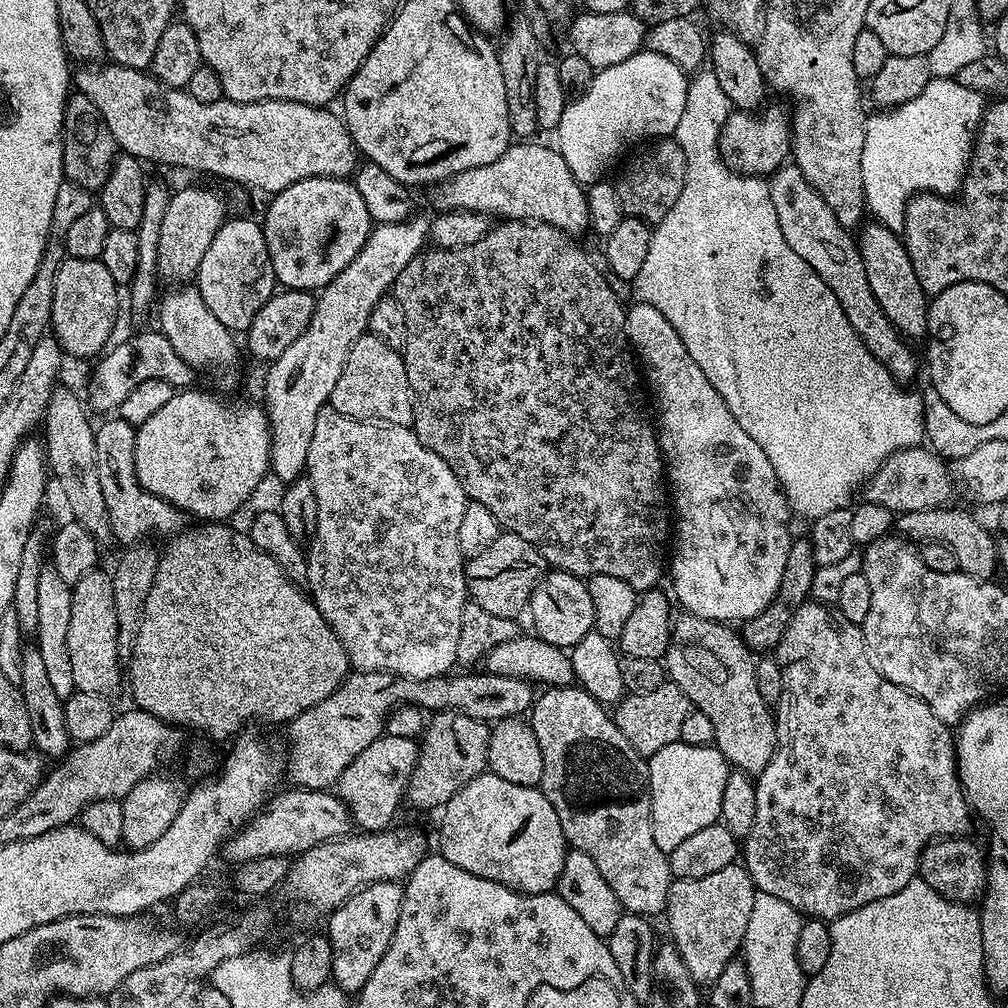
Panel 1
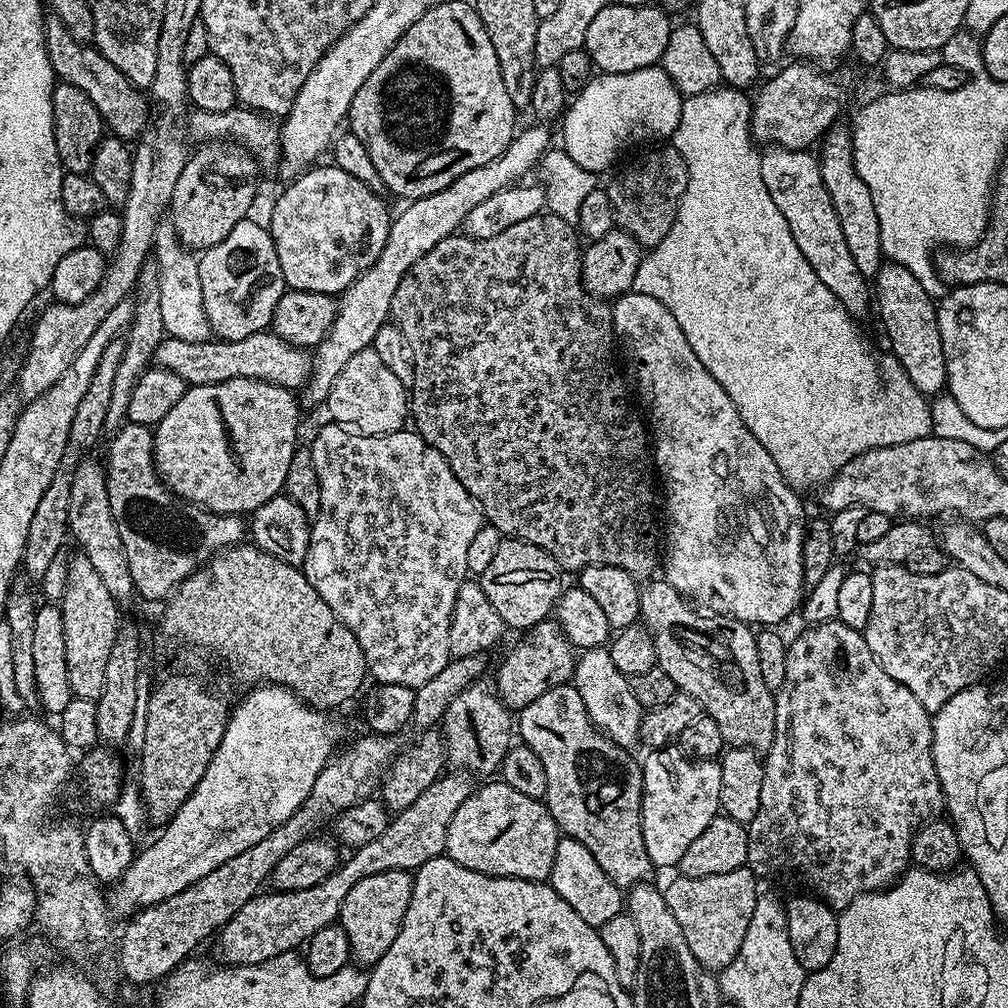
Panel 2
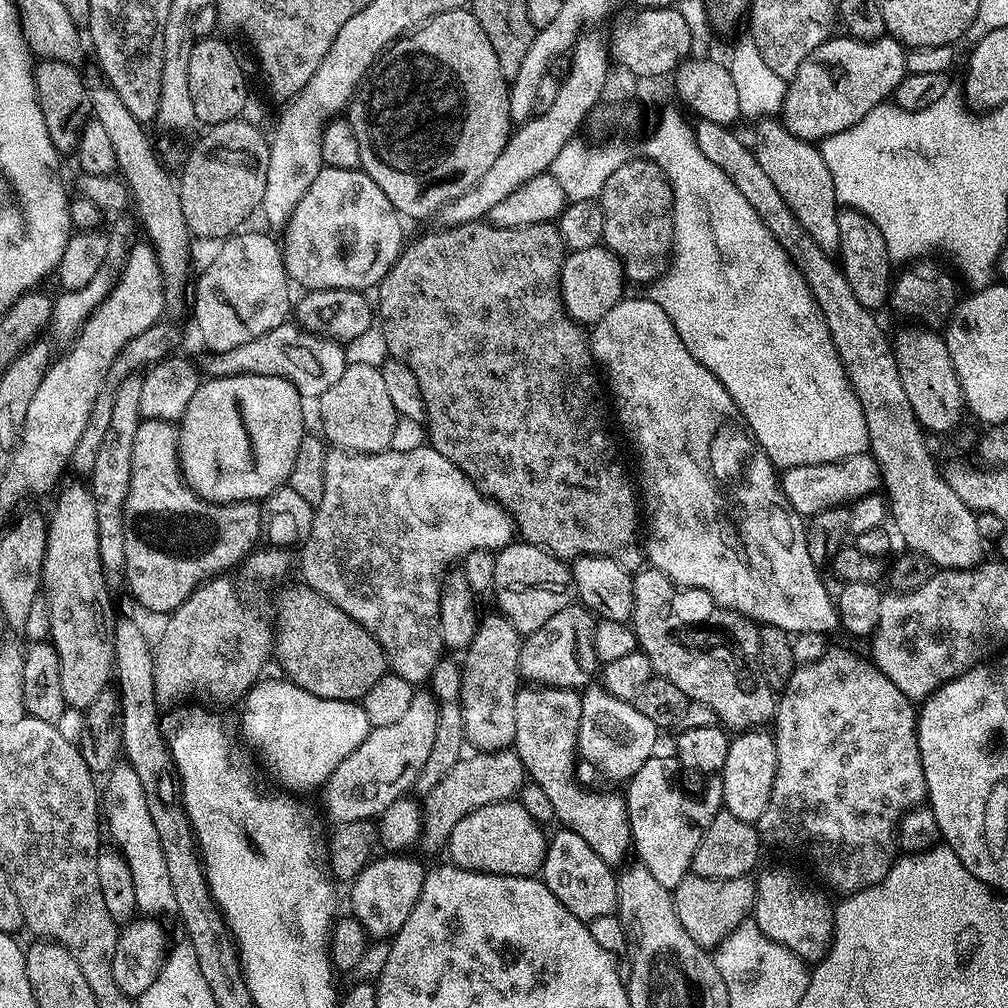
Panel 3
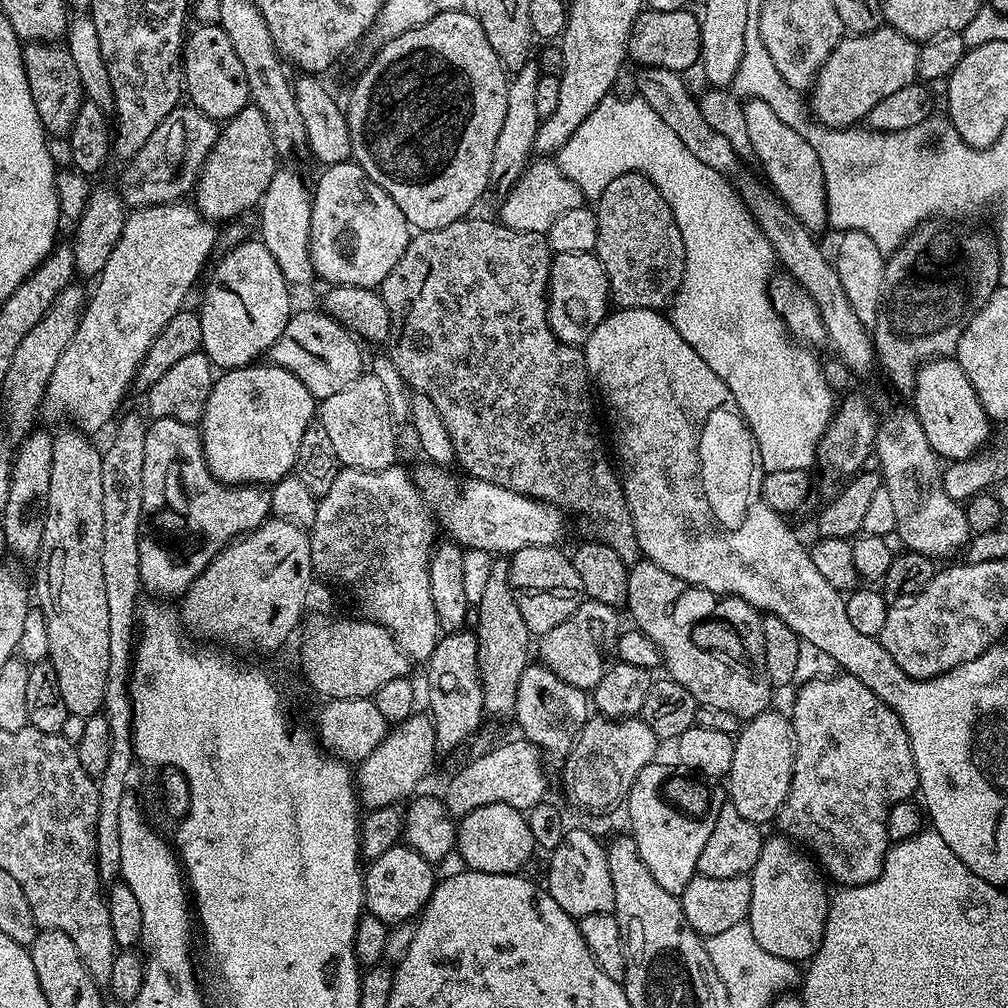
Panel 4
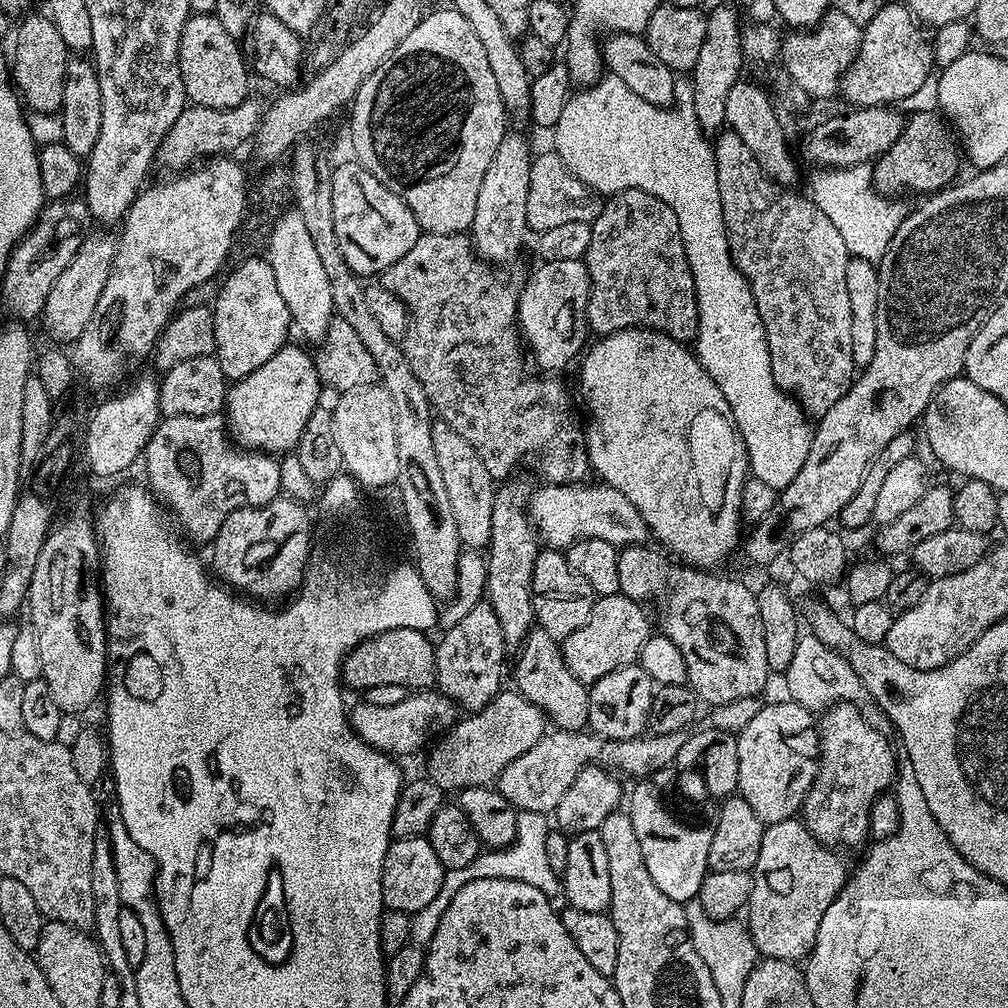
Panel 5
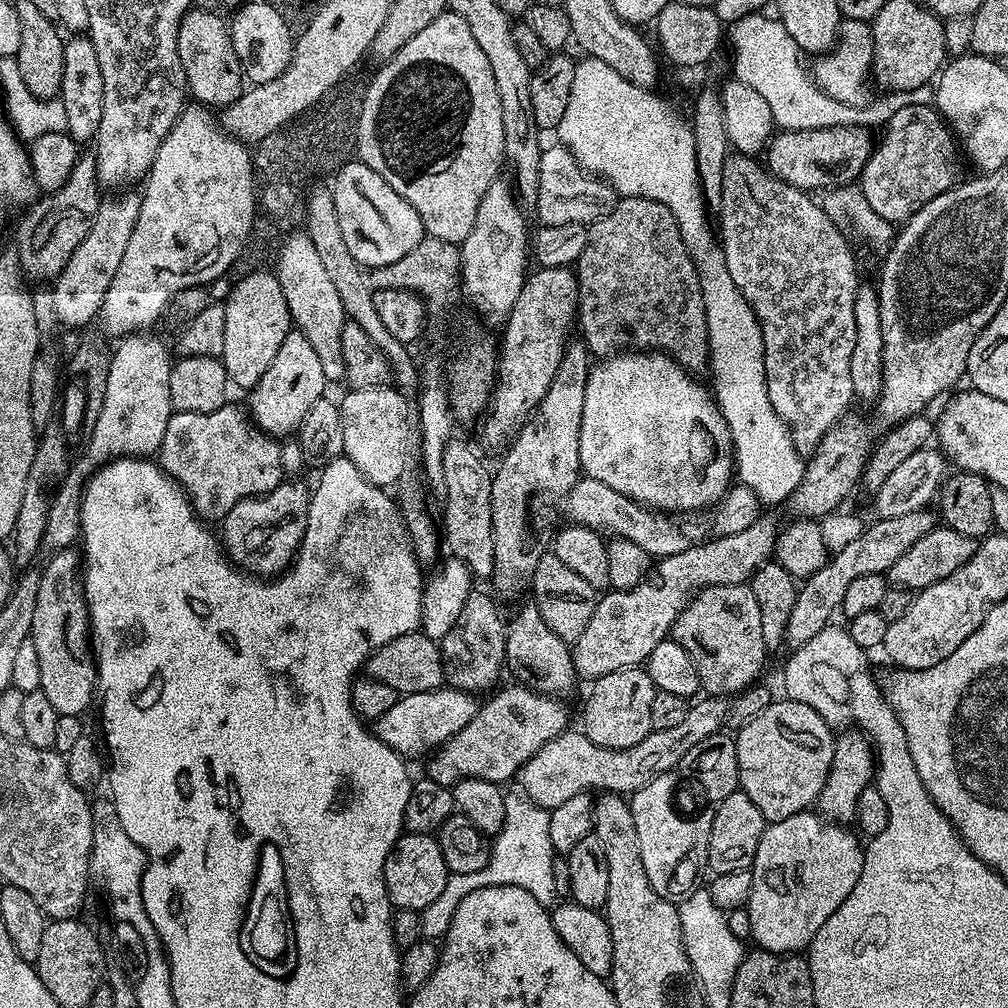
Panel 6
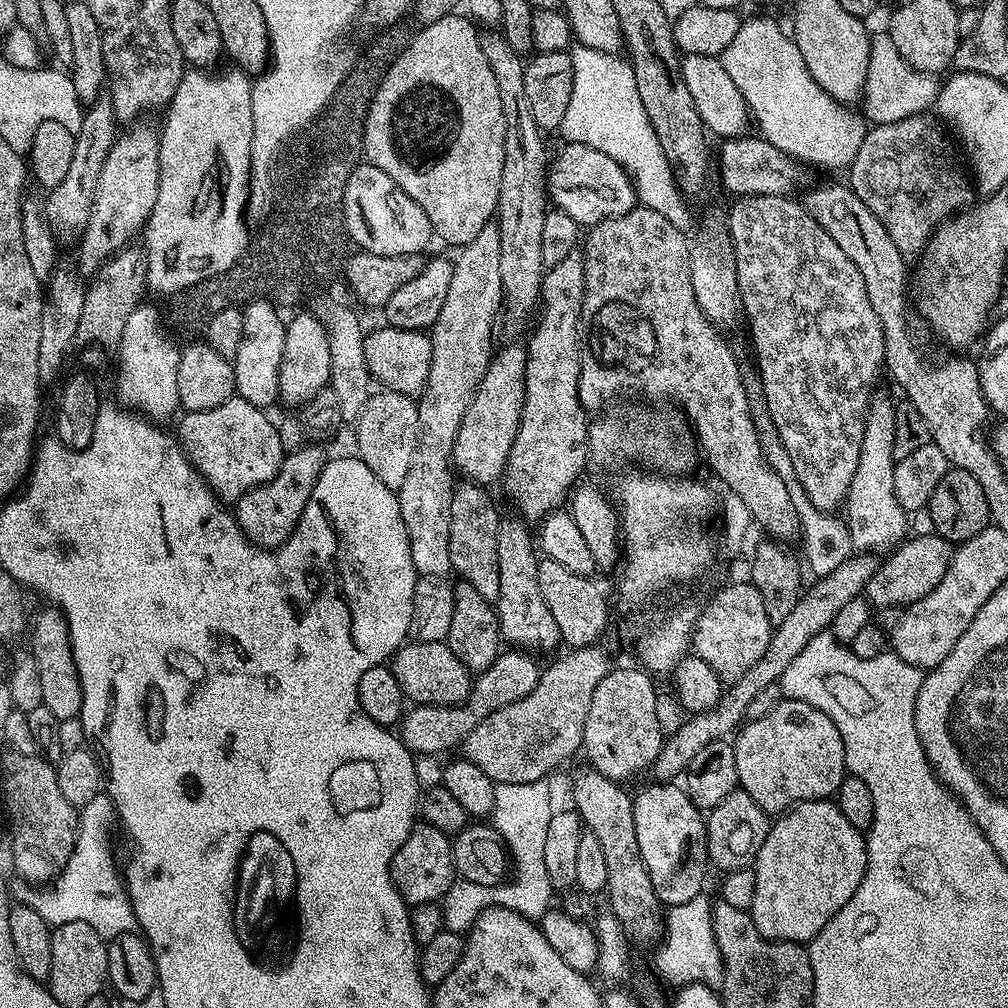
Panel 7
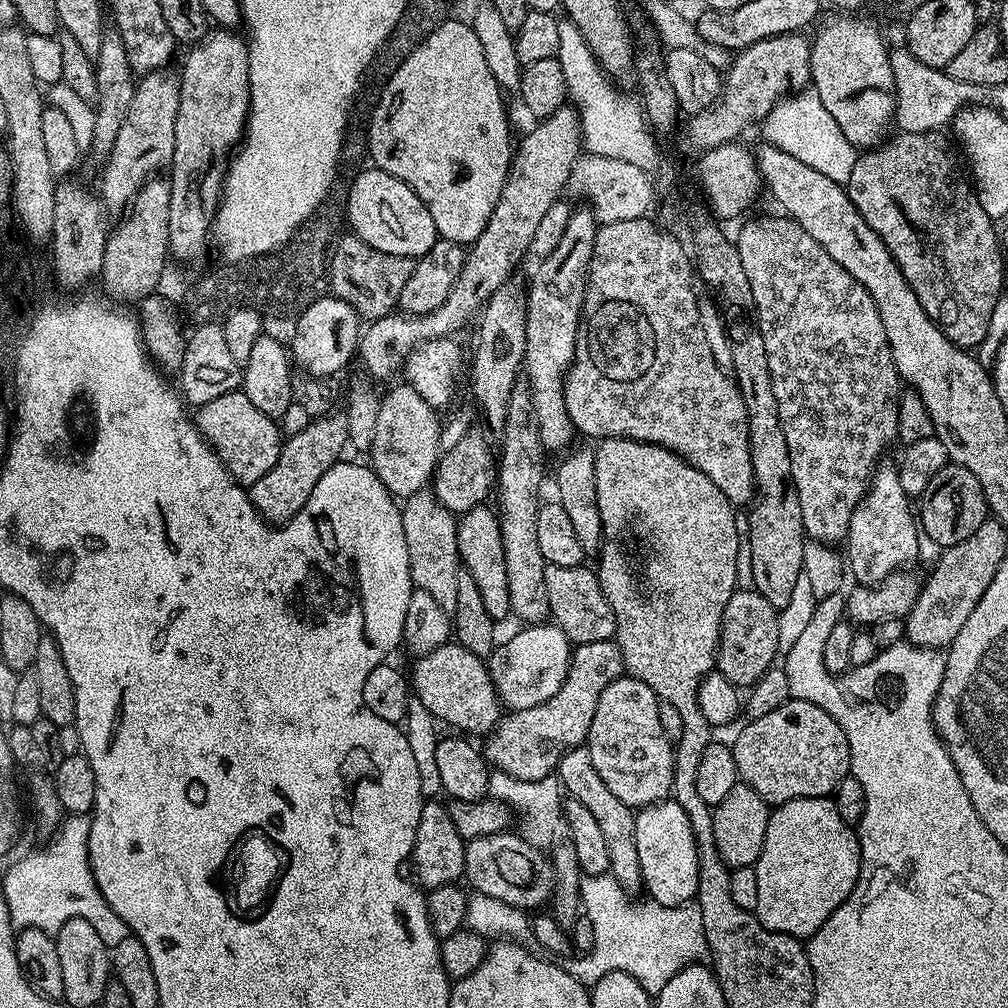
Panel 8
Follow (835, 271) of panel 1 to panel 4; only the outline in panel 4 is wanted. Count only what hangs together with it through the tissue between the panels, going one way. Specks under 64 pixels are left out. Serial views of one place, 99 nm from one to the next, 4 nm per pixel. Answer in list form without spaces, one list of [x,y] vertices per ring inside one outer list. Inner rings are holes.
[[[744,100],[742,107],[746,114],[746,134],[750,134],[750,152],[751,155],[756,155],[756,160],[760,163],[759,171],[762,173],[763,179],[780,197],[780,201],[790,210],[790,214],[794,214],[798,218],[798,222],[802,222],[802,226],[806,226],[813,234],[820,234],[823,228],[829,227],[828,199],[826,198],[826,182],[822,174],[822,162],[818,162],[818,154],[814,154],[814,146],[810,146],[810,142],[806,142],[806,138],[802,138],[802,134],[790,130],[790,126],[786,126],[786,122],[779,120],[778,114],[774,114],[774,110],[770,110],[770,106],[766,106],[766,102]]]

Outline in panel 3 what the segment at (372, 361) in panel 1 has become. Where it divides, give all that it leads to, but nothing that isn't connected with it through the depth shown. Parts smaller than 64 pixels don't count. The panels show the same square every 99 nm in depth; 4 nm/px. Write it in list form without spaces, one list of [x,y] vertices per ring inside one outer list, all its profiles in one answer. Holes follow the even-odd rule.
[[[349,363],[344,369],[342,378],[338,378],[338,382],[334,382],[334,386],[326,390],[326,394],[318,397],[318,404],[320,404],[320,424],[325,432],[323,435],[329,441],[332,439],[337,449],[349,452],[383,452],[393,447],[392,439],[396,436],[398,417],[394,410],[394,402],[390,402],[386,391],[386,382],[375,363],[373,365]]]

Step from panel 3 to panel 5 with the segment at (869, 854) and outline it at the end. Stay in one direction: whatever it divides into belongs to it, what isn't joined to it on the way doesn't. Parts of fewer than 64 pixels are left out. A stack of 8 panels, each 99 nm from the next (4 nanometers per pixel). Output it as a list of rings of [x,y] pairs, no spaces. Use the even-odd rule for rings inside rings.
[[[837,702],[819,717],[818,767],[802,809],[810,834],[837,850],[856,848],[869,839],[872,804],[893,787],[898,771],[891,742],[856,707],[852,702]]]

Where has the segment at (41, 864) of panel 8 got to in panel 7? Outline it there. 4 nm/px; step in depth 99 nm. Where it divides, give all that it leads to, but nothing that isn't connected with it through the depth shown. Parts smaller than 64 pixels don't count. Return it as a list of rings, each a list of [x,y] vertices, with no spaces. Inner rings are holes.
[[[101,794],[90,798],[79,809],[79,828],[76,832],[76,845],[72,851],[72,857],[66,862],[66,866],[60,871],[51,886],[41,887],[39,890],[32,890],[26,896],[26,903],[42,918],[49,926],[65,924],[66,922],[86,922],[94,926],[94,930],[105,941],[113,940],[121,932],[134,932],[139,929],[140,923],[132,909],[132,903],[128,897],[128,889],[124,886],[124,877],[119,867],[112,865],[112,852],[108,849],[108,823],[114,820],[114,805],[111,795]]]

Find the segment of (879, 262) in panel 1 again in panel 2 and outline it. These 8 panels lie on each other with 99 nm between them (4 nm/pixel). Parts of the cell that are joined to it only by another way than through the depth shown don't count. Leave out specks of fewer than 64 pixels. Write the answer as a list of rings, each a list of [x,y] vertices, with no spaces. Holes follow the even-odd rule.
[[[893,262],[881,263],[874,277],[874,308],[880,311],[880,320],[884,323],[884,332],[888,335],[888,344],[891,355],[895,356],[896,361],[906,370],[910,382],[918,386],[918,390],[923,396],[935,398],[945,391],[948,383],[946,374],[946,358],[942,354],[942,334],[938,334],[938,314],[936,313],[938,304],[926,290],[922,290],[922,282],[906,270],[906,266],[900,266]]]

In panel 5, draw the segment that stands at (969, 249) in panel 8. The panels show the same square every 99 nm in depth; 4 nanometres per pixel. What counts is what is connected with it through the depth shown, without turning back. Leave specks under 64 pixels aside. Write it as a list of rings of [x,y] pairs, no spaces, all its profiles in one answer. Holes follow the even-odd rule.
[[[933,112],[909,115],[905,119],[902,134],[898,134],[898,142],[894,142],[894,146],[890,146],[890,150],[886,150],[875,161],[872,180],[876,191],[882,196],[896,196],[900,191],[931,194],[949,187],[957,179],[956,171],[960,168],[960,160],[962,164],[961,149],[945,117]]]

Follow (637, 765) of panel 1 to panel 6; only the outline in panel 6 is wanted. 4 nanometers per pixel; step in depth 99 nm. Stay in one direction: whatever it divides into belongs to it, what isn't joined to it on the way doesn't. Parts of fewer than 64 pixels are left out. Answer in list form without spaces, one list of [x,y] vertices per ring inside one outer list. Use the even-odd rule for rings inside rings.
[[[527,602],[516,613],[513,614],[512,620],[507,621],[507,632],[504,637],[504,659],[506,661],[507,671],[513,672],[517,676],[517,681],[523,682],[533,692],[541,694],[562,694],[572,683],[578,680],[576,675],[576,667],[572,661],[572,649],[568,643],[562,638],[558,638],[558,634],[554,634],[554,630],[550,630],[550,626],[546,626],[546,618],[542,618],[542,614],[536,609],[535,603]]]

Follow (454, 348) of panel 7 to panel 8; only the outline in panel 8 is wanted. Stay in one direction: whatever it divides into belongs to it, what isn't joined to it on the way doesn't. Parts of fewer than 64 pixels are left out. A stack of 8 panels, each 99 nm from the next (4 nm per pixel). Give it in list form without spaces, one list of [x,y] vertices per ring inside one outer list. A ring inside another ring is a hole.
[[[421,490],[403,501],[402,531],[406,533],[406,550],[410,554],[410,574],[416,588],[426,590],[442,610],[455,613],[458,602],[458,574],[462,570],[456,537],[457,517],[436,500],[435,492]]]

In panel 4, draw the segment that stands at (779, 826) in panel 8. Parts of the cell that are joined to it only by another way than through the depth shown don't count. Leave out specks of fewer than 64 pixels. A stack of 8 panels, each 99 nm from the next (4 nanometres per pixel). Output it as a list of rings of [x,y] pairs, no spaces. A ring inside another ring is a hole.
[[[775,835],[765,839],[762,854],[750,873],[752,893],[746,923],[754,930],[762,950],[770,950],[778,958],[807,962],[816,955],[824,937],[830,892],[824,889],[821,869],[793,841]]]

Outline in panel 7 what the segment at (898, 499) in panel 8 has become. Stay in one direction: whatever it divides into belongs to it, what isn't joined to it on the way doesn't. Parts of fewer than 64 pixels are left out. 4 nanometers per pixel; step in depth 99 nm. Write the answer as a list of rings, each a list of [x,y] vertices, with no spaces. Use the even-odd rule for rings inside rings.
[[[876,394],[869,399],[864,415],[864,437],[858,454],[858,470],[854,470],[854,478],[842,504],[842,516],[848,525],[850,542],[860,554],[887,553],[909,535],[909,513],[898,506],[898,498],[894,498],[894,470],[898,459],[894,454],[895,413],[896,404]]]

